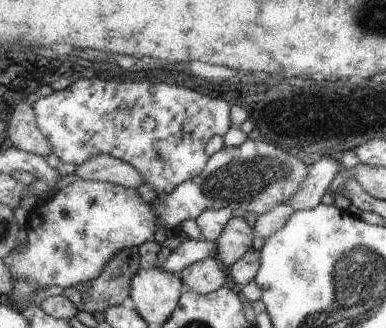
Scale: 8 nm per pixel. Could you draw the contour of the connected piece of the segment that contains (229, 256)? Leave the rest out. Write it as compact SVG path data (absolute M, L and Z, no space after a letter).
M234 217L228 223L226 230L216 241L217 258L226 269L242 260L250 250L254 250L252 240L256 237L256 230L253 229L254 226L250 226L243 217Z

